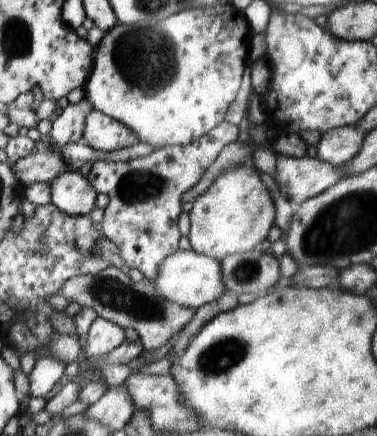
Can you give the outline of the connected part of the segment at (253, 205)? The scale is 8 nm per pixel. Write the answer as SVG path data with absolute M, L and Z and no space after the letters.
M249 162L219 175L216 181L193 201L189 212L188 238L193 251L221 261L225 256L255 250L275 221L275 205L261 180L261 173Z

